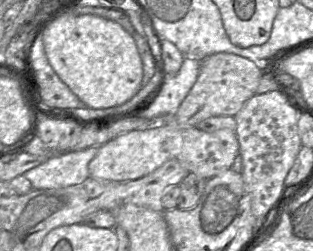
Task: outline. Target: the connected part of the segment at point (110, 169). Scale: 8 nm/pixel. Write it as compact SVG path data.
M172 123L130 131L103 144L89 162L88 171L93 178L125 182L147 176L168 160L177 159L189 173L210 179L232 168L238 154L239 141L235 131L204 132L196 127L180 128Z

